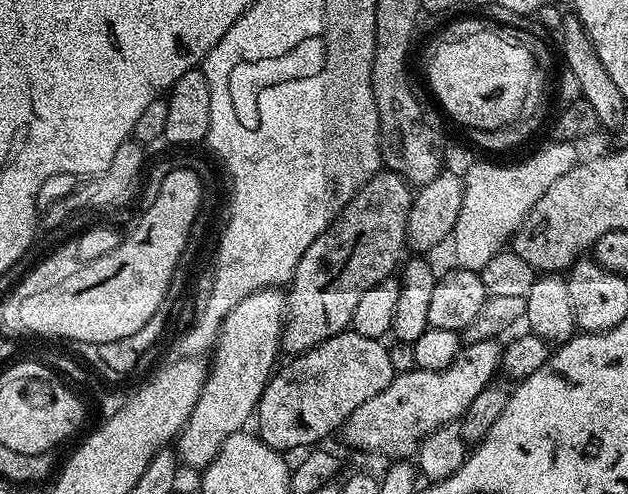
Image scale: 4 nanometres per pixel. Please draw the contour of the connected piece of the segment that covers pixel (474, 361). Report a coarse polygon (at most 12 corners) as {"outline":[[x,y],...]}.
{"outline":[[498,339],[401,372],[344,422],[351,448],[411,458],[496,379]]}

